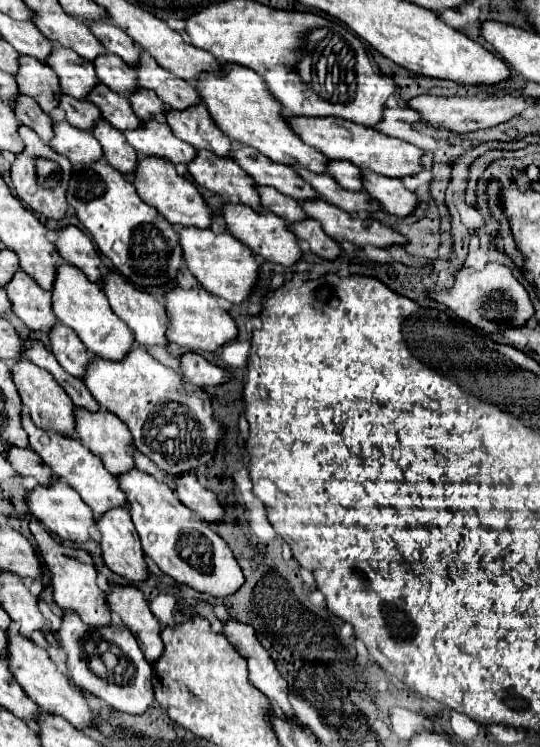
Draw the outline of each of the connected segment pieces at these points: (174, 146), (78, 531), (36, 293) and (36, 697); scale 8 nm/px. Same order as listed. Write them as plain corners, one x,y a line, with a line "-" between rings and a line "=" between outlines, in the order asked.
144,123
136,131
124,131
126,141
138,151
138,155
166,157
172,163
188,163
194,159
196,149
178,139
166,123
=
52,479
52,483
48,487
44,485
36,485
34,489
28,489
26,493
26,505
30,509
30,513
58,539
68,539
68,541
88,541
90,539
90,527
94,525
94,515
92,509
80,499
80,495
68,485
64,483
64,479
=
16,271
8,285
4,285
4,291
12,303
12,313
18,315
32,331
50,331
56,323
56,315
50,307
50,291
44,291
28,277
28,273
=
8,629
8,655
6,655
6,661
8,661
8,669
12,671
12,675
16,677
16,681
20,683
22,691
42,709
42,711
48,711
48,713
54,713
54,715
60,715
64,717
66,721
70,721
76,729
84,729
92,723
92,711
82,695
80,689
72,687
68,677
58,671
56,663
50,659
50,655
46,653
46,649
38,647
32,639
28,637
22,637
20,631
14,631
14,629

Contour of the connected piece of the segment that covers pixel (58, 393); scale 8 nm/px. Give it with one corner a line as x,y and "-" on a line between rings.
22,357
10,363
10,373
22,397
22,405
26,407
26,411
30,413
32,421
38,427
50,429
62,435
74,435
74,403
72,399
68,399
68,393
56,383
56,379
48,375
48,371
44,371
42,367
36,367
32,361

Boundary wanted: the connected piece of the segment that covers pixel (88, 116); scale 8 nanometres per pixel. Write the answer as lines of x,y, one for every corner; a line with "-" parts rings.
60,95
58,107
66,113
66,119
72,125
84,131
90,131
90,127
100,119
100,111
96,109
96,105
86,99
72,99
70,95

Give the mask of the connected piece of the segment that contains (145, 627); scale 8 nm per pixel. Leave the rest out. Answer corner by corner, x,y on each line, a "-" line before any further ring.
110,585
106,603
110,611
116,617
120,617
120,621
128,625
128,629
134,633
146,659
154,663
164,649
160,639
162,625
152,615
142,591
136,589
134,585

